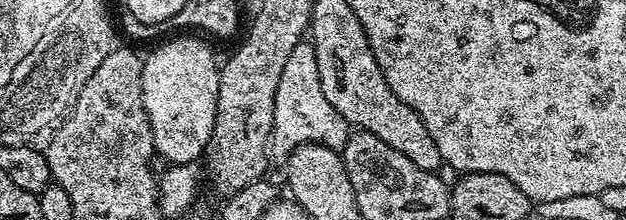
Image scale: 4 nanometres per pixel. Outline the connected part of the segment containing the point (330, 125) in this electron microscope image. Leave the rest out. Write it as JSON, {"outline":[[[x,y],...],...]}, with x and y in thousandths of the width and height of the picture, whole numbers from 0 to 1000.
{"outline":[[[484,191],[471,209],[454,282],[454,336],[447,336],[447,391],[441,391],[438,550],[431,614],[431,682],[439,714],[455,718],[481,655],[516,655],[545,682],[561,609],[553,545],[518,445],[518,391],[511,391],[511,318],[505,318],[502,205]]]}

